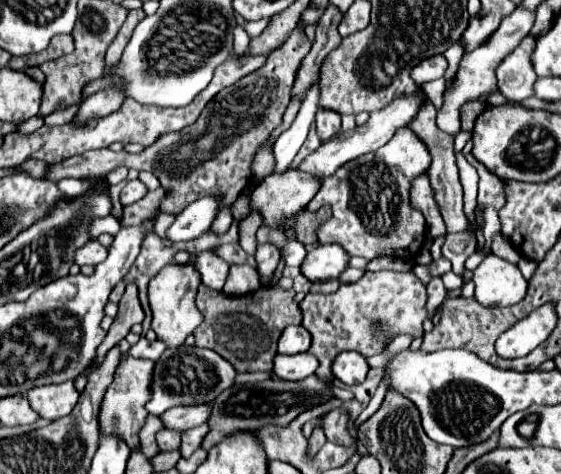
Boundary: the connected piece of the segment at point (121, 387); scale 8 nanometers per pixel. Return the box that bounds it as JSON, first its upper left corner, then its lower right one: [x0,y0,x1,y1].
[99,357,153,453]

